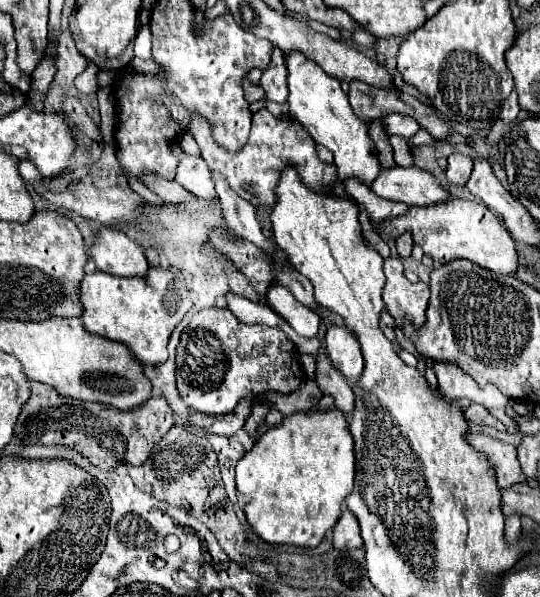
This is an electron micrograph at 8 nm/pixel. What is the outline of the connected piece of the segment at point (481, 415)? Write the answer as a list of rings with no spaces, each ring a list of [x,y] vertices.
[[[471,404],[467,410],[465,410],[465,416],[469,418],[469,422],[473,424],[485,424],[485,426],[493,426],[497,430],[503,430],[505,432],[505,424],[501,424],[497,418],[493,418],[481,404]]]

